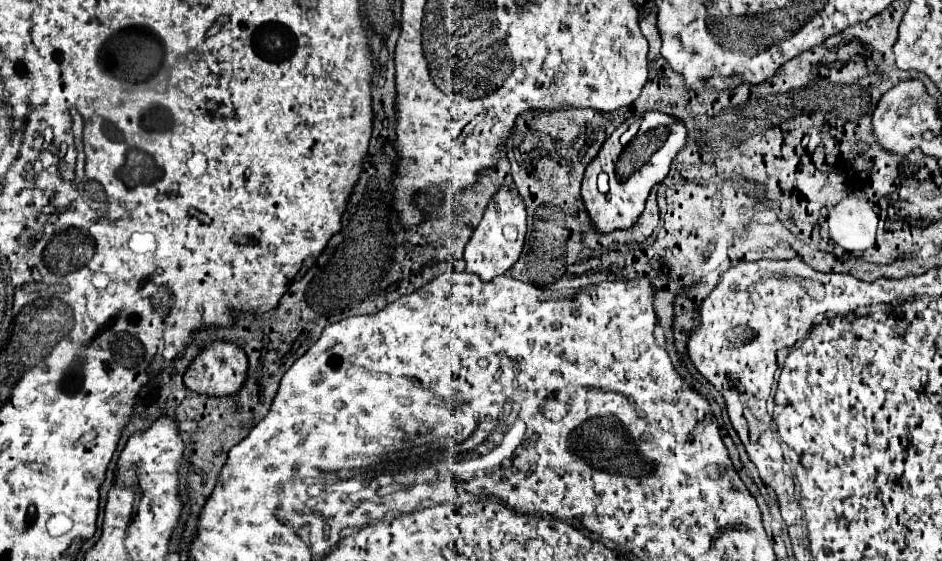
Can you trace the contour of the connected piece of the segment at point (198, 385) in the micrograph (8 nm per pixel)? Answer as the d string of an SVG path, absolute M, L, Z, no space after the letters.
M209 341L205 343L205 347L199 351L199 355L191 361L191 365L187 367L183 381L191 391L203 393L203 395L211 395L211 397L221 397L221 395L235 395L247 375L247 357L245 351L231 343L231 341Z

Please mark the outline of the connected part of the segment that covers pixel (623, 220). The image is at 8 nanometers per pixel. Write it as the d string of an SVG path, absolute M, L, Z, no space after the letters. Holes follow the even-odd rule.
M647 111L645 117L643 117L641 127L639 127L639 135L643 135L645 131L651 131L651 129L659 129L663 135L667 135L667 139L651 155L651 159L649 159L647 165L643 165L639 171L635 171L627 179L621 179L617 175L615 167L617 167L619 155L623 151L623 145L619 141L619 135L623 135L625 129L627 129L627 123L623 123L621 127L617 127L611 133L611 137L603 143L599 155L589 163L589 167L585 171L585 177L583 177L581 197L585 201L585 207L587 207L589 217L593 219L593 225L595 225L595 229L599 233L609 233L609 231L615 231L615 229L627 229L627 227L631 227L639 219L639 215L643 213L645 201L647 201L651 189L667 179L669 169L671 169L675 157L687 147L687 127L685 127L685 123L681 119L677 119L673 115L667 115L667 113L661 113L661 111ZM599 173L607 173L609 175L609 191L607 193L599 193L599 189L597 189L597 177L599 177Z

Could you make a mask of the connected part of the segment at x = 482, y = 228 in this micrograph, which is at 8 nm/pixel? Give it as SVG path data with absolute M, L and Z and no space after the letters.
M501 185L499 191L489 201L481 223L475 227L469 243L465 245L465 263L467 273L479 275L483 281L491 281L497 275L503 275L517 259L525 241L525 229L527 229L527 211L523 199L519 199L517 193L509 185Z

